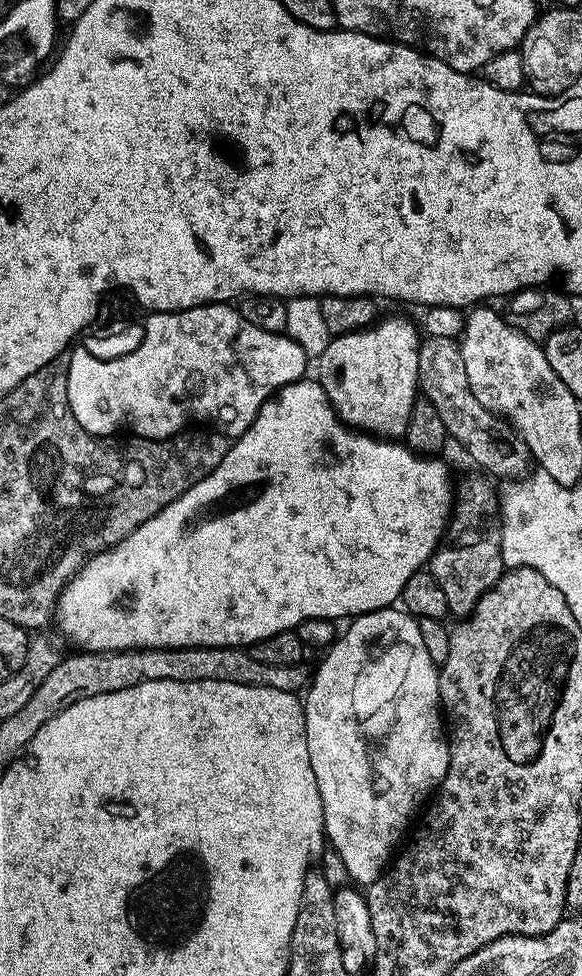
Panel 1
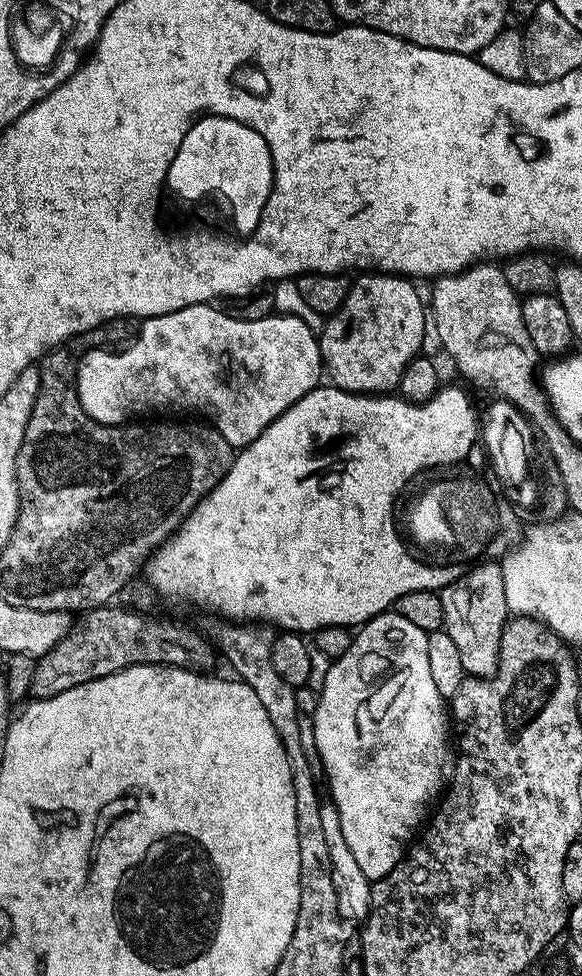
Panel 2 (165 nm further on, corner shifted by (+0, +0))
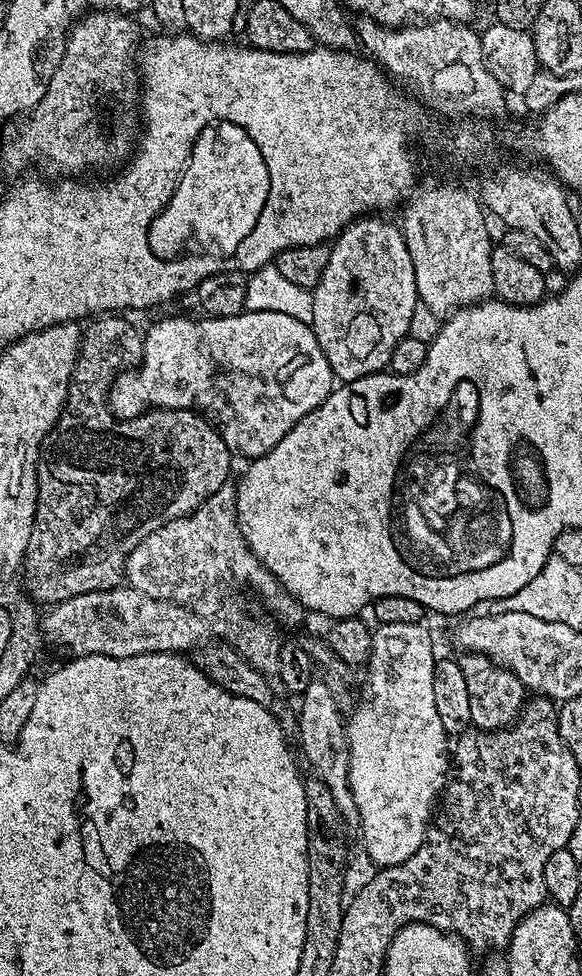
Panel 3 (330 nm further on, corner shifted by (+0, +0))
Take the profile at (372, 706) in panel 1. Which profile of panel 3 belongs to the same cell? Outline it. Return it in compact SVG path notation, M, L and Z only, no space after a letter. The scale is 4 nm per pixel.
M423 623L418 624L382 624L373 631L372 649L366 665L368 671L369 696L353 710L352 716L347 717L348 753L350 754L350 790L354 790L354 802L358 805L360 815L359 839L364 839L364 852L376 863L377 869L398 866L422 846L424 836L428 832L428 825L434 816L434 809L438 804L438 797L443 793L450 775L450 737L442 726L442 718L438 718L438 709L434 707L434 666L438 659L437 653L432 653L432 640L424 629Z

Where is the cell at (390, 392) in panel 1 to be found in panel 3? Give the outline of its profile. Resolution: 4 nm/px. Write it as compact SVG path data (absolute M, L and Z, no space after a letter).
M379 215L353 220L330 247L330 262L322 282L311 289L314 318L311 330L337 381L372 376L388 368L394 346L408 335L417 304L414 262L406 250L404 233Z

